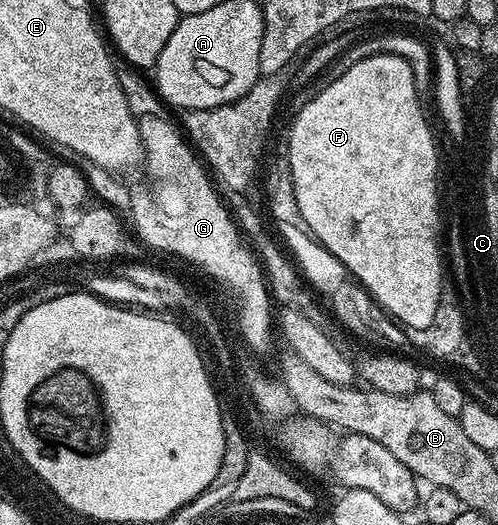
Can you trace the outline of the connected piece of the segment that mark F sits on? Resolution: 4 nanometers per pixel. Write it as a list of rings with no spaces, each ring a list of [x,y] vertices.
[[[372,55],[359,57],[353,63],[347,64],[344,75],[335,81],[325,82],[322,90],[299,111],[290,125],[290,153],[288,160],[292,171],[292,183],[296,187],[296,203],[300,203],[300,215],[303,225],[318,229],[318,237],[343,257],[354,280],[362,288],[374,296],[379,305],[388,311],[398,313],[402,321],[410,321],[413,329],[428,328],[434,321],[439,320],[434,313],[434,301],[440,301],[438,284],[435,275],[438,273],[438,249],[434,245],[434,145],[430,145],[430,133],[426,133],[426,125],[422,125],[425,116],[424,105],[414,105],[414,94],[420,90],[411,85],[410,69],[402,65],[402,61],[394,61],[394,57]]]

